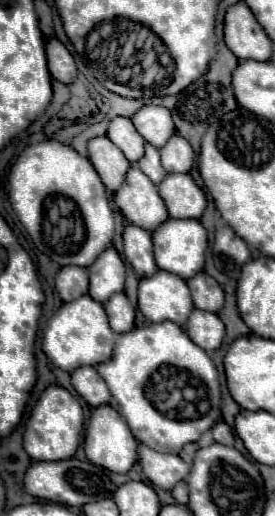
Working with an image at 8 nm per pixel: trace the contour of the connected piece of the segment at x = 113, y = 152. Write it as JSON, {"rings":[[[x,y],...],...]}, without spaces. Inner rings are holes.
{"rings":[[[97,136],[89,140],[89,160],[101,176],[105,188],[109,192],[117,192],[131,166],[129,160],[125,160],[125,154],[107,136]]]}

